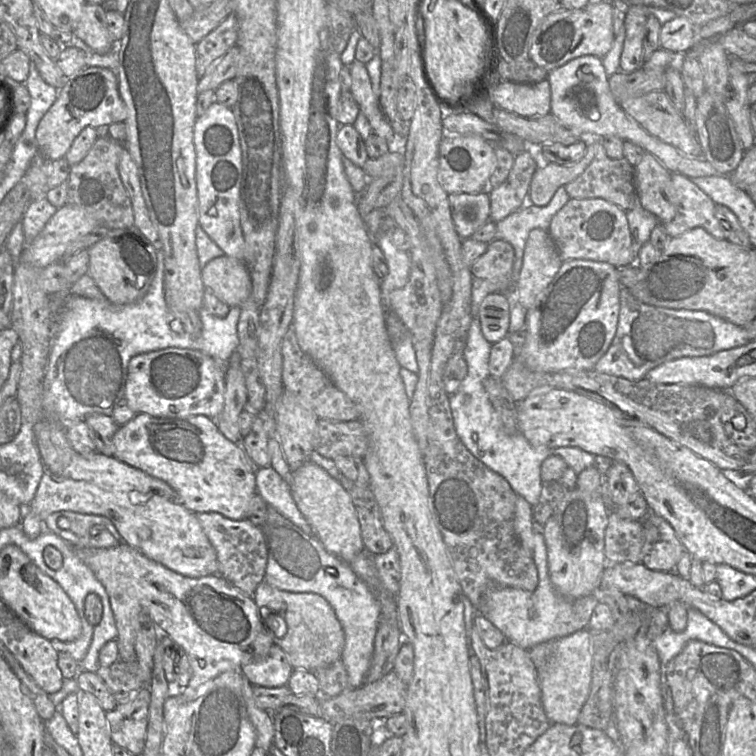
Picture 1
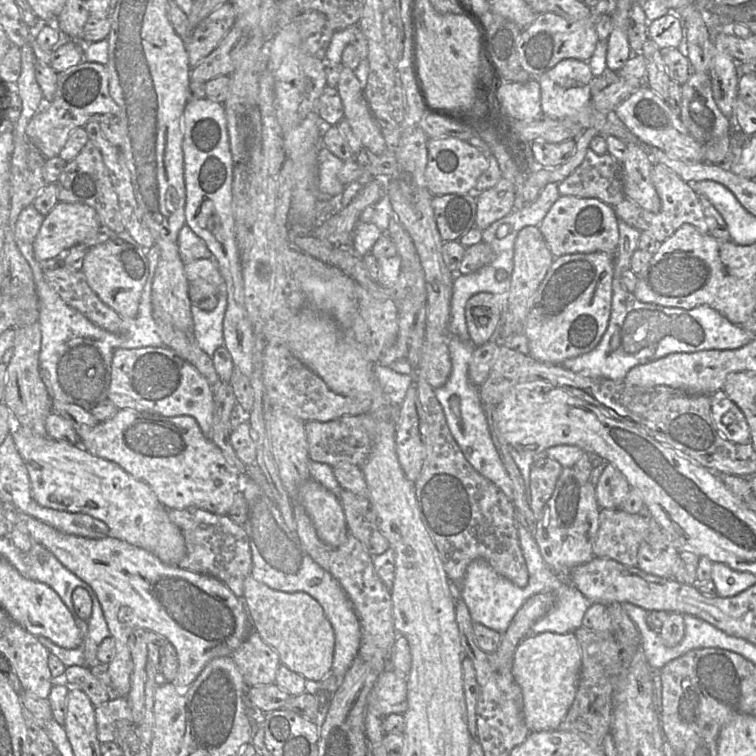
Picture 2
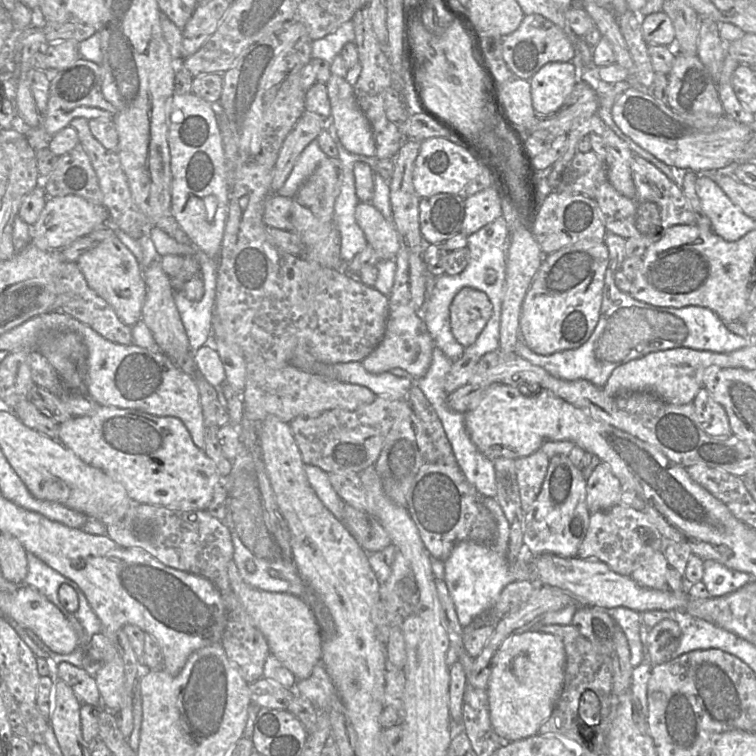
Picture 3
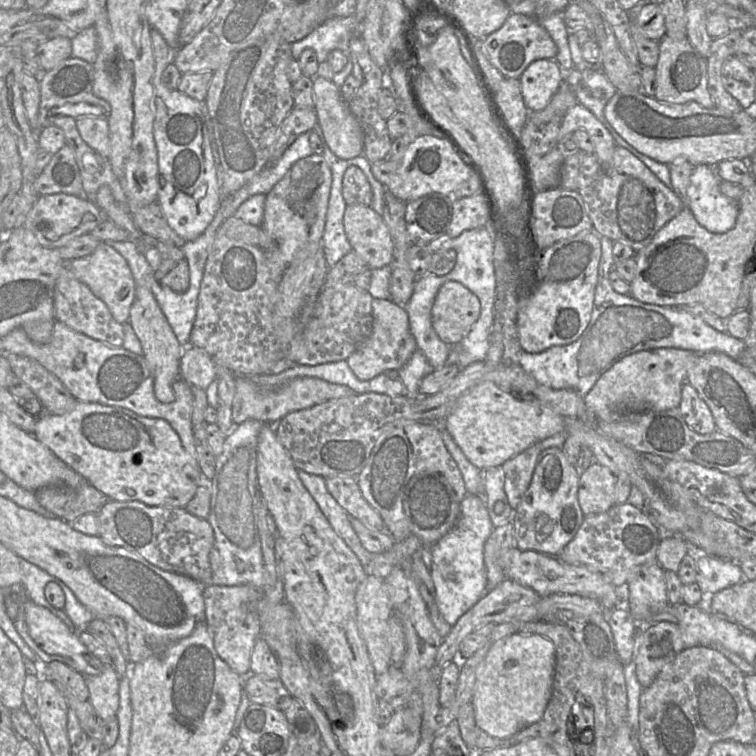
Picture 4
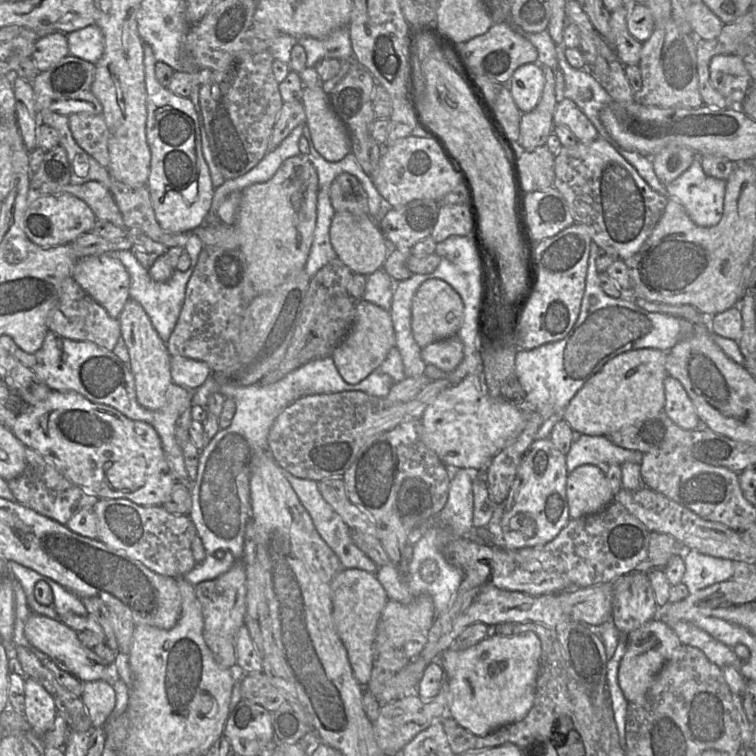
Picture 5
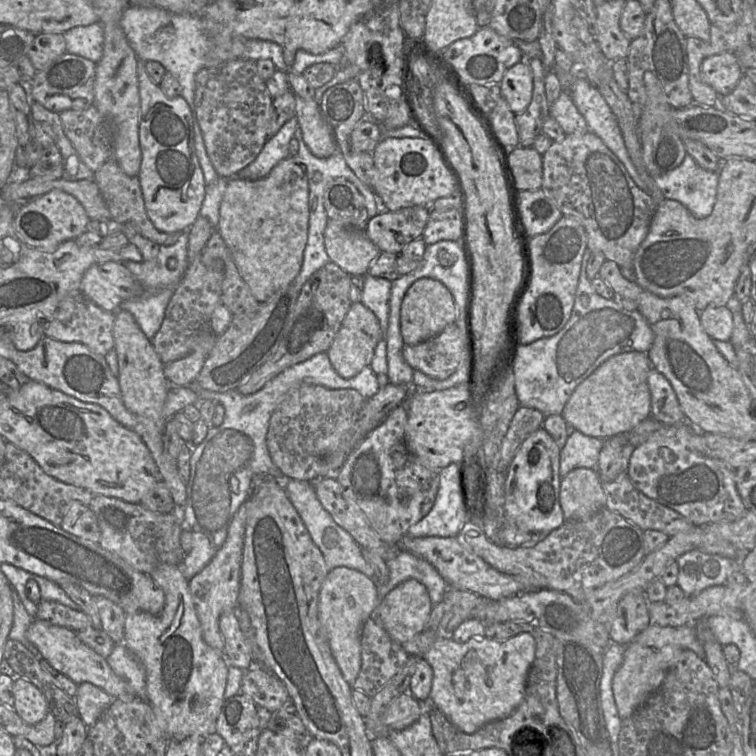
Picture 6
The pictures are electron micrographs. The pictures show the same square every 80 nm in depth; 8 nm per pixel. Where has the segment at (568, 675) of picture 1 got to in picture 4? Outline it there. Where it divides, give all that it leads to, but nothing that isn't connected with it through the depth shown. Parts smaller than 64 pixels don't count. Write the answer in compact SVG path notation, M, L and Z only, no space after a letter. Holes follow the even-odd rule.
M517 632L493 643L477 671L471 698L477 726L494 738L509 739L524 727L539 721L551 697L555 661L554 644L540 634Z

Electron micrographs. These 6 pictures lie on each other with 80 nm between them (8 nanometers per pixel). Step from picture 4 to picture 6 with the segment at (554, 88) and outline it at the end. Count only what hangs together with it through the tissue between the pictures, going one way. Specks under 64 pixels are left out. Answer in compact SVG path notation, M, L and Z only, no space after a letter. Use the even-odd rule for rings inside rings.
M521 61L510 67L499 84L501 96L518 114L530 104L533 96L534 81L527 61Z

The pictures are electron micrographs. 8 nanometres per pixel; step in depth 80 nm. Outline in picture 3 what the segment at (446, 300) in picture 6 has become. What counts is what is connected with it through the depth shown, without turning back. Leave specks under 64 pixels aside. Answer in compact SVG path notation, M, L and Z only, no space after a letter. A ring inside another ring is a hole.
M464 287L453 298L450 308L451 332L463 347L472 345L492 315L487 295Z

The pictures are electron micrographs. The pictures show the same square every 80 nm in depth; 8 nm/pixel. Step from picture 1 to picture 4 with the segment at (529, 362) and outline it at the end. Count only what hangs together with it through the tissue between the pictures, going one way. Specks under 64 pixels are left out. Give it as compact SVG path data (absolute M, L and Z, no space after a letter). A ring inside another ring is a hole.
M593 231L581 232L571 238L560 240L550 247L539 250L537 269L521 298L518 311L517 333L522 351L540 353L553 346L575 342L588 326L593 309L595 288L598 280L602 250L599 236Z

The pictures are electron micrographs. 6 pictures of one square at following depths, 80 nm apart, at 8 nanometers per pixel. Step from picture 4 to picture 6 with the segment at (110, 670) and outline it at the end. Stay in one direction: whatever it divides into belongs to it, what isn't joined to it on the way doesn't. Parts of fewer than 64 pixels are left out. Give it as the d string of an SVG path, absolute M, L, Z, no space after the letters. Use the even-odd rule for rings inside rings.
M84 682L78 685L75 699L78 714L87 727L92 726L113 702L113 697L103 689Z

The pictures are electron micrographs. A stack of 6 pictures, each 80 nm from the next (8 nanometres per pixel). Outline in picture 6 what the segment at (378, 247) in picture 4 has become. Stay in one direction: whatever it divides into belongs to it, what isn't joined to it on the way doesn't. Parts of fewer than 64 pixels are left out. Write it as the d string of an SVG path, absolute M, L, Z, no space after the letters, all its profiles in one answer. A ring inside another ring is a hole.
M328 220L324 233L325 250L331 262L348 275L367 274L369 266L381 254L364 229L354 229Z

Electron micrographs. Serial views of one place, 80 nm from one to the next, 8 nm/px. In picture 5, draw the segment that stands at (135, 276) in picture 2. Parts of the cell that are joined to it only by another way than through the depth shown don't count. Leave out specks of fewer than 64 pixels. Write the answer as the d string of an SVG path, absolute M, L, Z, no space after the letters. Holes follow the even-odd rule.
M108 253L79 258L72 277L114 319L129 299L130 277L122 263Z

